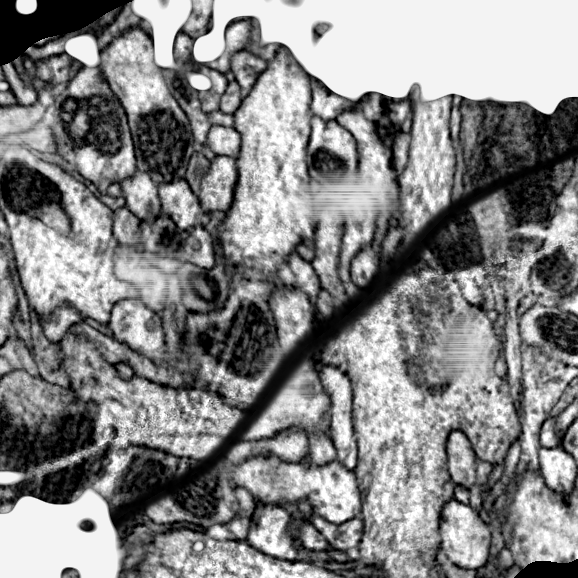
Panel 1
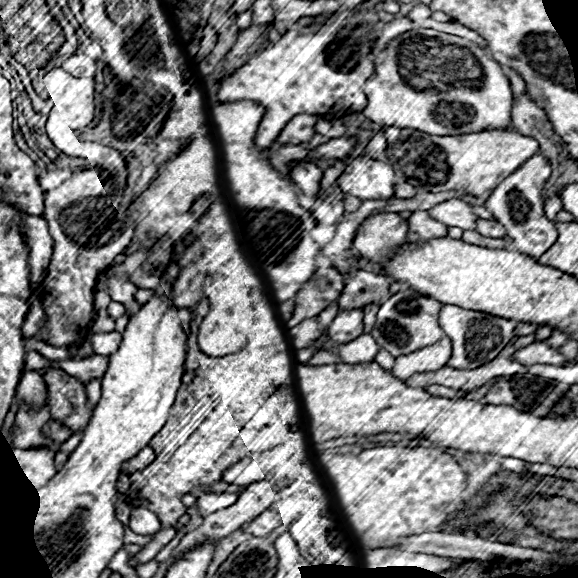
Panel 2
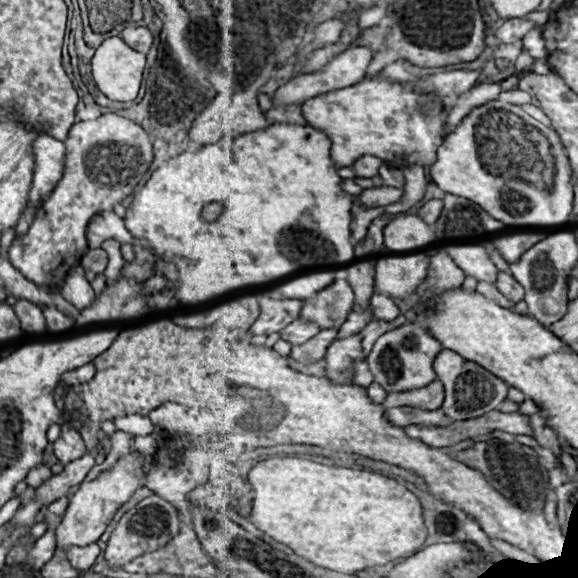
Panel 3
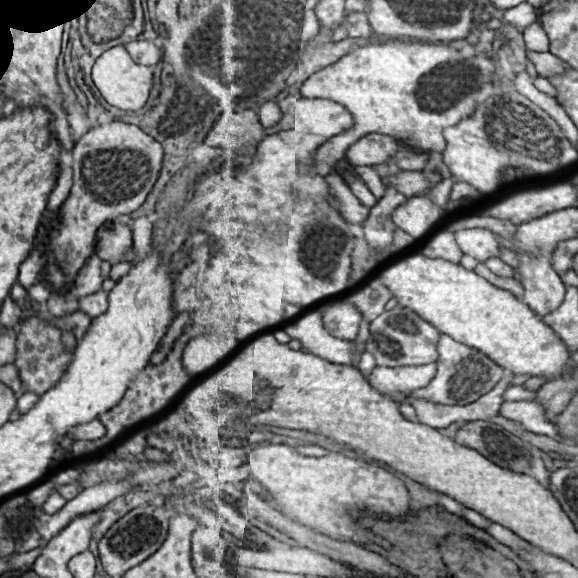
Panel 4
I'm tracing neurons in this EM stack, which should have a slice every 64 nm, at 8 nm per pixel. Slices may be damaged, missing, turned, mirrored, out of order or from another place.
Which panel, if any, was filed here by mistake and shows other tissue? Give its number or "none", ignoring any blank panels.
none

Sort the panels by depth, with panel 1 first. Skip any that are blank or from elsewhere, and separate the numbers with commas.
1, 4, 2, 3

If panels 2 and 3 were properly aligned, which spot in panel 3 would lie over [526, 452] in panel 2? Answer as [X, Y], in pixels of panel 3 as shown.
[481, 520]

